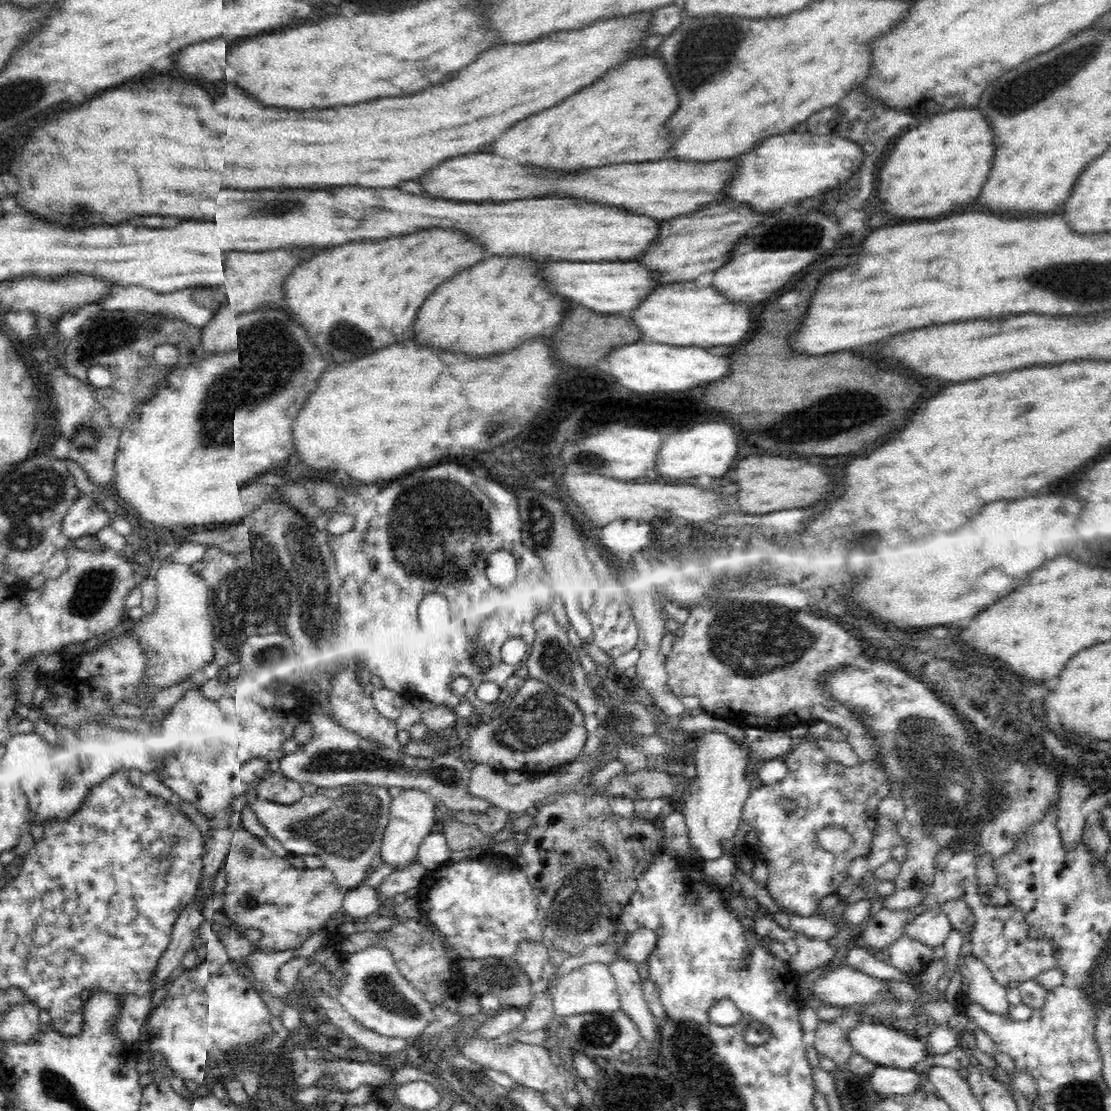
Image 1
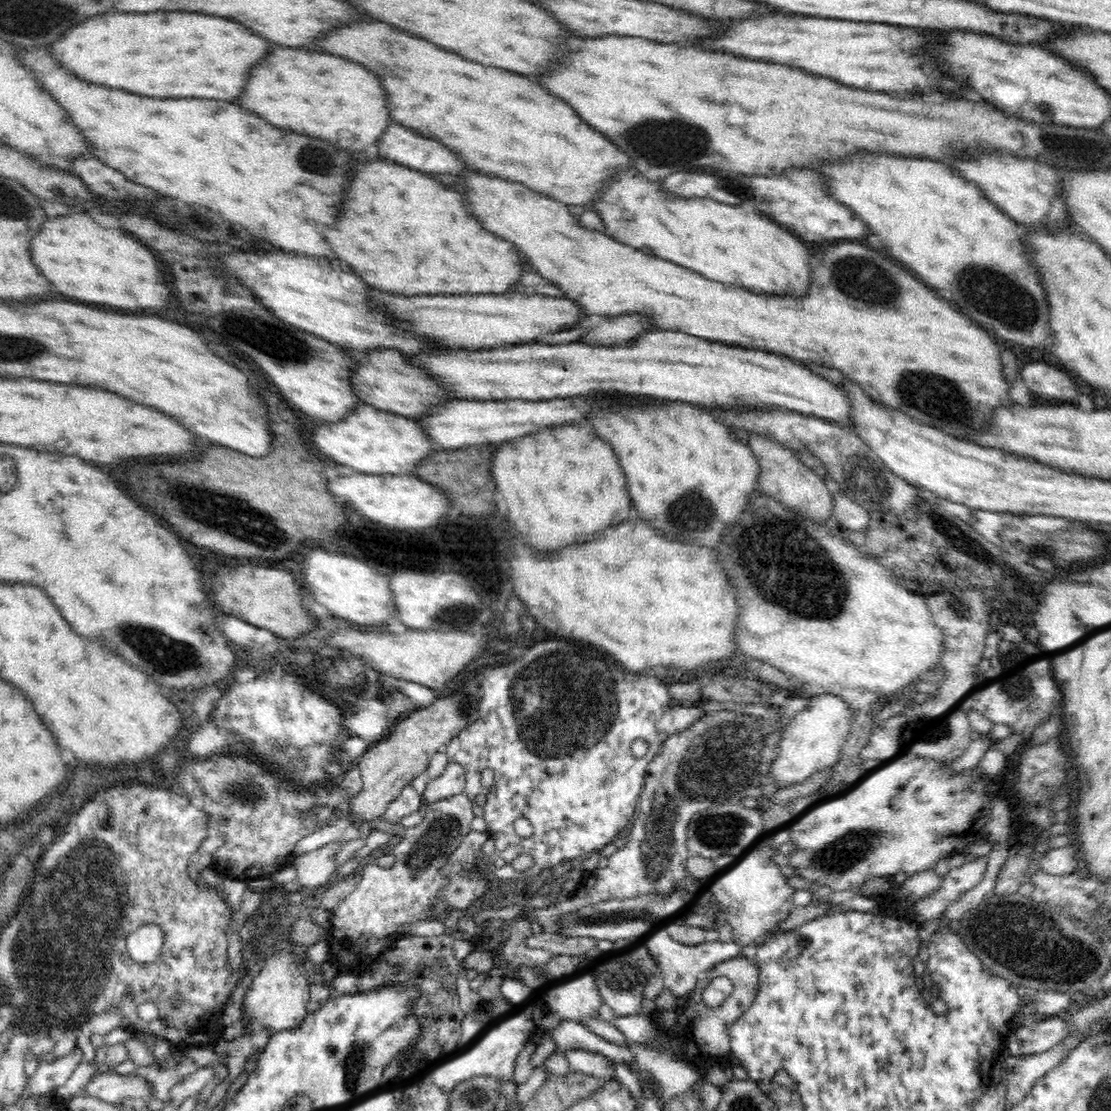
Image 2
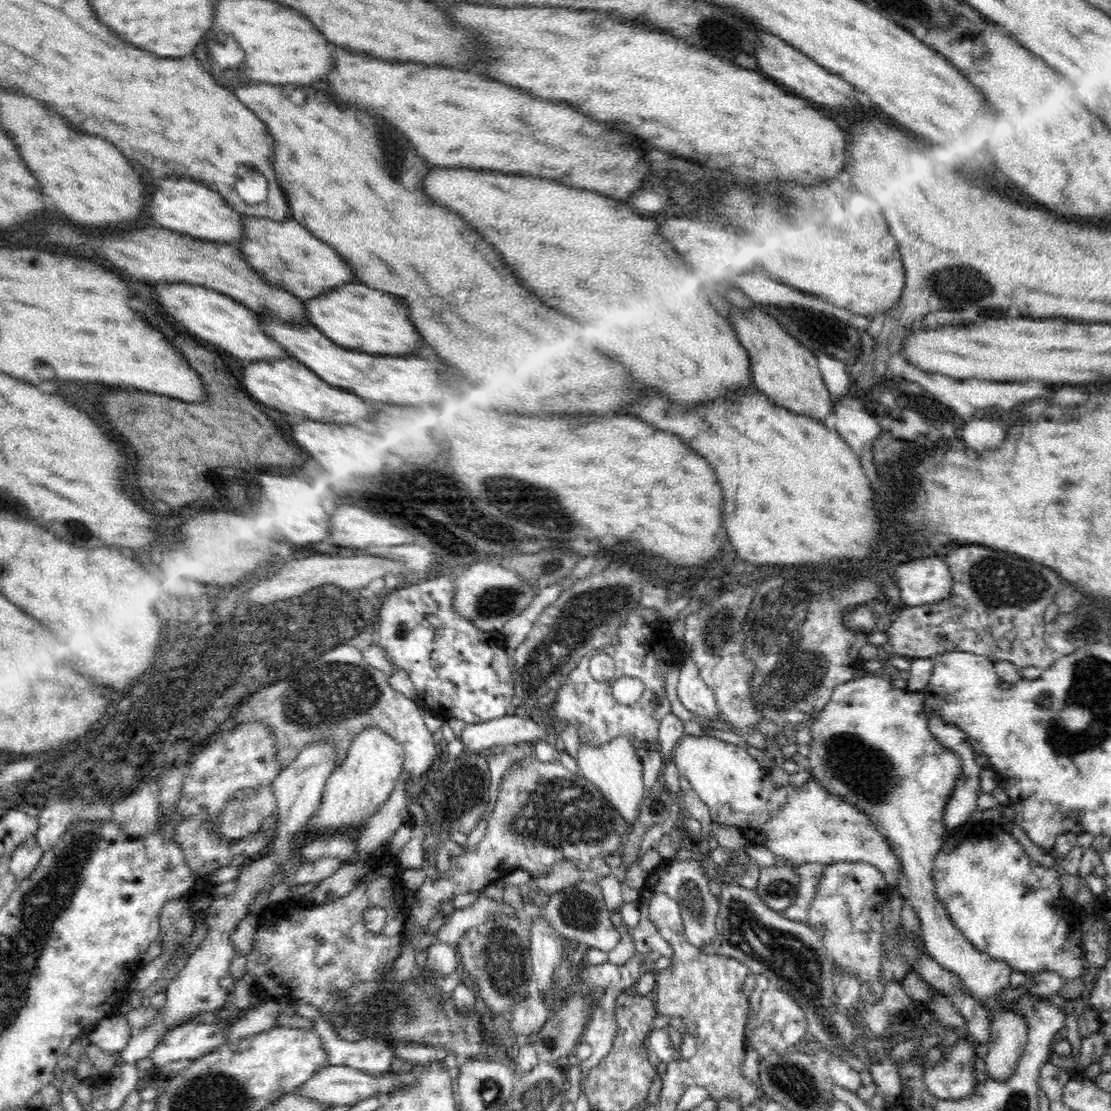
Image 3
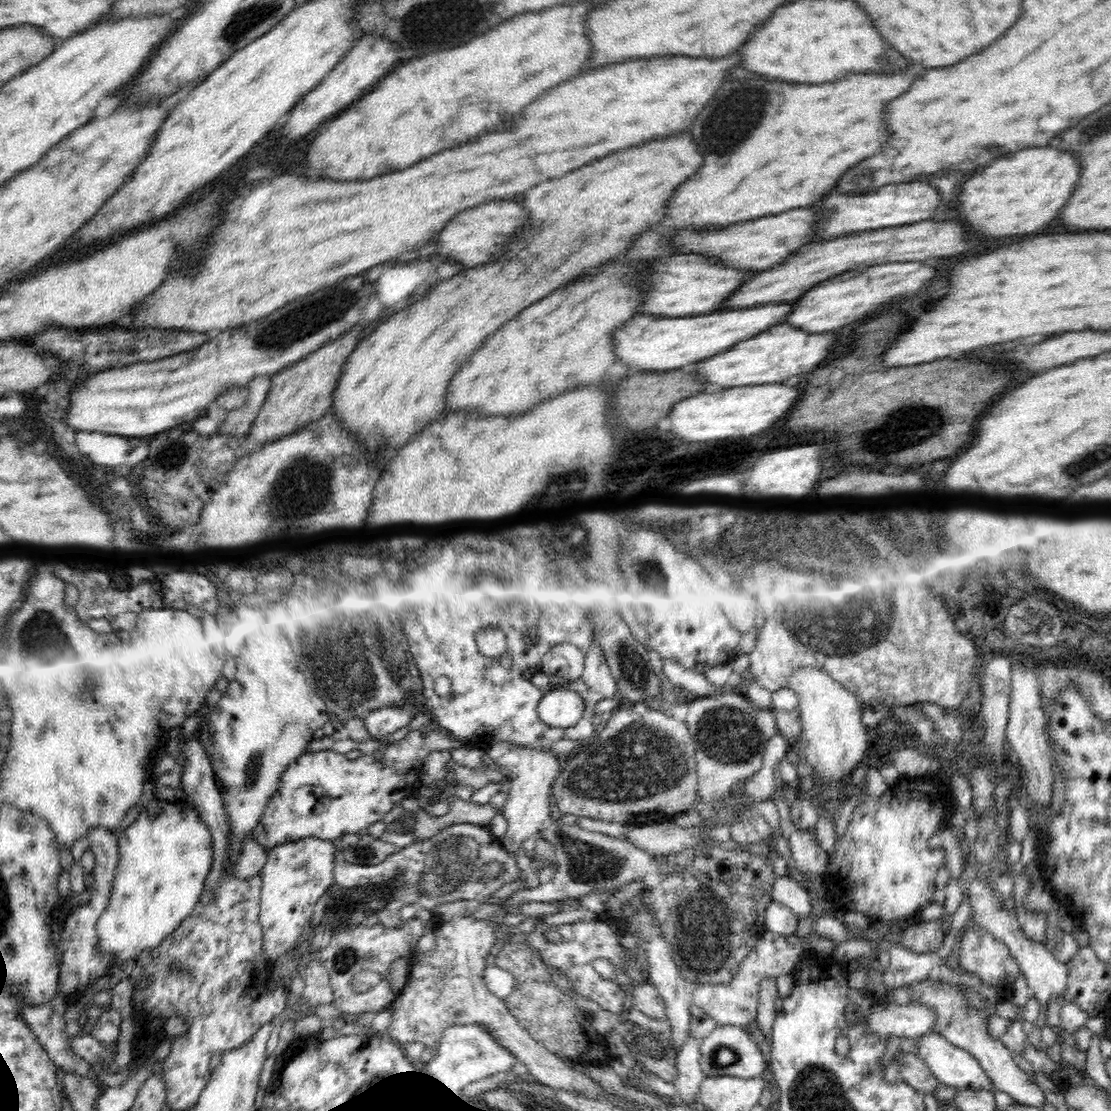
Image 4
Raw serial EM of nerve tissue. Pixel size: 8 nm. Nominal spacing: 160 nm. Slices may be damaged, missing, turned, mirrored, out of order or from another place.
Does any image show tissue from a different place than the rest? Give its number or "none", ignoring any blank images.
none

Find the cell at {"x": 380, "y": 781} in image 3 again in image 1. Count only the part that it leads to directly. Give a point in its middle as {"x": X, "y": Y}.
{"x": 712, "y": 806}

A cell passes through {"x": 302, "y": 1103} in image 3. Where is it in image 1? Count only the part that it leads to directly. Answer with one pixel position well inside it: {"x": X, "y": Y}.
{"x": 891, "y": 1048}

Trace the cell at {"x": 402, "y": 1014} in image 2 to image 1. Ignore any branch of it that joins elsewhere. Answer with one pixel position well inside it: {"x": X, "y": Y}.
{"x": 741, "y": 1089}

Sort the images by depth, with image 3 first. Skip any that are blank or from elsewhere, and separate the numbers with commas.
3, 4, 1, 2

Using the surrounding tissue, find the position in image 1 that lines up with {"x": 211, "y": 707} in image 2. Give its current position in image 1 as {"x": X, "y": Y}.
{"x": 794, "y": 583}

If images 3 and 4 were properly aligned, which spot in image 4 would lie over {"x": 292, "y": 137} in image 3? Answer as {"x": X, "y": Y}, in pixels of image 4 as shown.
{"x": 817, "y": 132}

